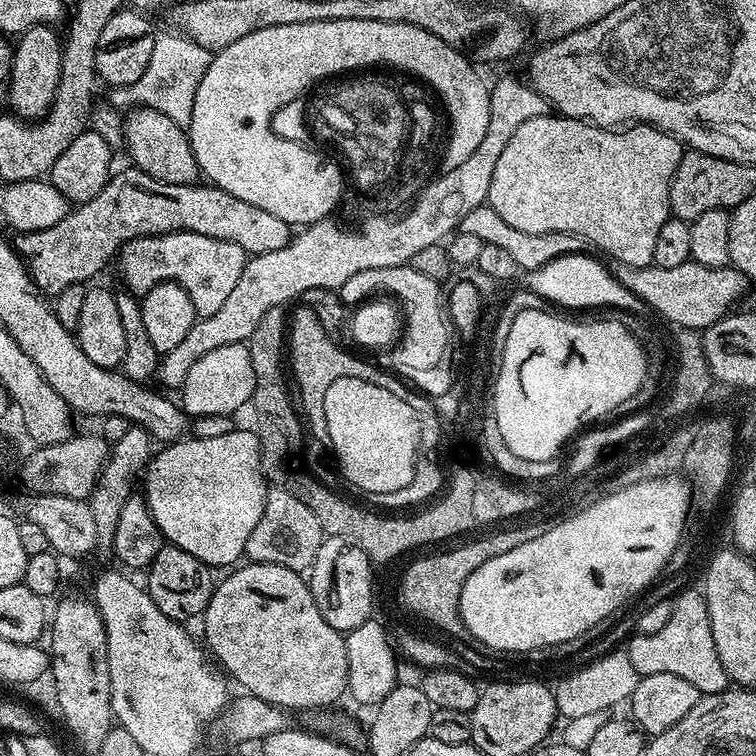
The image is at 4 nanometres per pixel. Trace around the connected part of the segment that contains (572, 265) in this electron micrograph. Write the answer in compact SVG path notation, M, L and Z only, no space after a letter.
M576 253L574 255L559 256L552 259L546 266L539 267L525 275L525 287L540 295L549 303L560 304L569 310L577 308L610 307L624 309L637 317L649 313L649 306L644 300L638 299L631 294L618 280L615 275L608 271L590 254Z

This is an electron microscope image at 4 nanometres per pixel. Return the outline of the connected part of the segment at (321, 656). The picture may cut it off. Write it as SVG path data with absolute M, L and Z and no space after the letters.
M251 562L241 563L239 566L233 567L229 572L232 573L230 573L221 584L219 581L219 583L213 587L212 597L202 617L202 623L204 623L203 643L206 645L207 651L218 661L219 667L223 669L233 681L236 679L237 682L244 687L241 689L243 689L247 695L257 696L285 710L293 710L292 708L324 708L327 704L334 703L340 695L343 694L344 696L348 686L346 640L341 632L334 630L334 626L330 626L330 622L326 622L326 618L322 618L322 610L318 610L318 606L314 602L314 594L308 586L307 579L305 579L301 573L295 572L294 570L286 570L286 566L253 564Z

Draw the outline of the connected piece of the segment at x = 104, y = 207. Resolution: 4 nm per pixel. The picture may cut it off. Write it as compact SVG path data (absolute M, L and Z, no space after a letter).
M128 166L125 172L117 171L109 176L106 186L90 202L73 207L62 218L62 222L50 226L50 230L22 232L15 237L16 255L23 261L29 276L37 289L45 297L55 298L66 286L84 284L91 276L96 276L104 268L108 259L117 255L121 244L128 240L137 240L143 236L161 236L167 232L193 232L206 234L214 238L222 238L222 242L234 242L242 246L246 254L270 254L270 250L282 250L292 239L293 229L282 218L269 214L258 206L250 206L250 202L242 202L242 198L234 198L234 194L222 191L208 182L195 184L171 184L162 182L144 173L142 169Z

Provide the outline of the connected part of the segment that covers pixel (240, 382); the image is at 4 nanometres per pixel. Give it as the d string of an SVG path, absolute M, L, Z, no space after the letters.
M241 342L218 346L218 350L210 350L210 354L198 358L190 374L186 374L186 382L179 389L178 400L192 418L214 414L232 416L239 408L245 407L248 392L252 392L252 363L248 361L246 346Z

